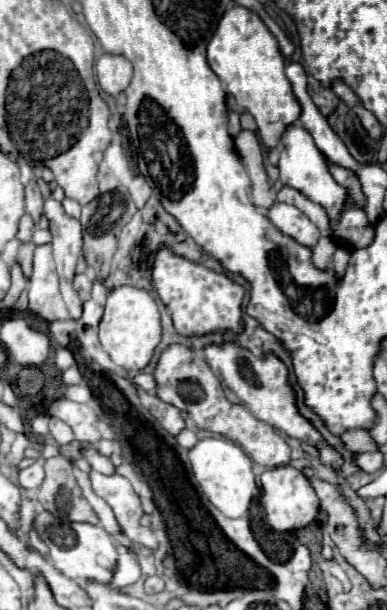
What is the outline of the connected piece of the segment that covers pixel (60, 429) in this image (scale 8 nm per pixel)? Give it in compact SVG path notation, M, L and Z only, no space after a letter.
M51 417L49 421L49 431L51 431L51 437L59 443L59 445L69 445L73 441L73 431L67 423L63 423L61 419L55 419Z

